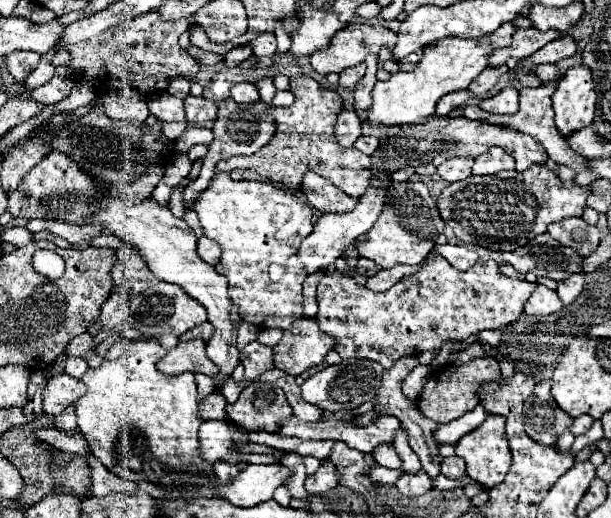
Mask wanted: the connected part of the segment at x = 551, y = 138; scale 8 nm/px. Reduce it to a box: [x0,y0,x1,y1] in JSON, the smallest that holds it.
[463,84,593,172]

